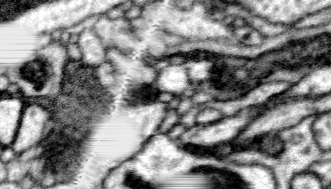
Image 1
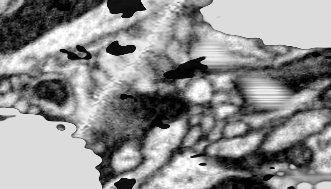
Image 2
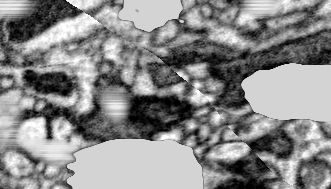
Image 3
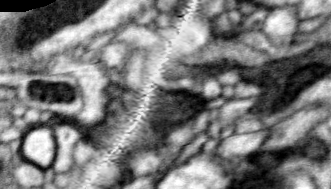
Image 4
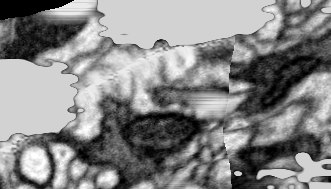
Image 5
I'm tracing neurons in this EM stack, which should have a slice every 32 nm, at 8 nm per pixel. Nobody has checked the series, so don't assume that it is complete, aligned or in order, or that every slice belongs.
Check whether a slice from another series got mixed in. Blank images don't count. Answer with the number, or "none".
none

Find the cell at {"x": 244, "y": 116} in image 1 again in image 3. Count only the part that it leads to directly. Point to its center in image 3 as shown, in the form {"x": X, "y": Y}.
{"x": 235, "y": 152}

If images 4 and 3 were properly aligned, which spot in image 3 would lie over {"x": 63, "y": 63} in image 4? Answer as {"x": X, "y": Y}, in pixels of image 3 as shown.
{"x": 59, "y": 54}

